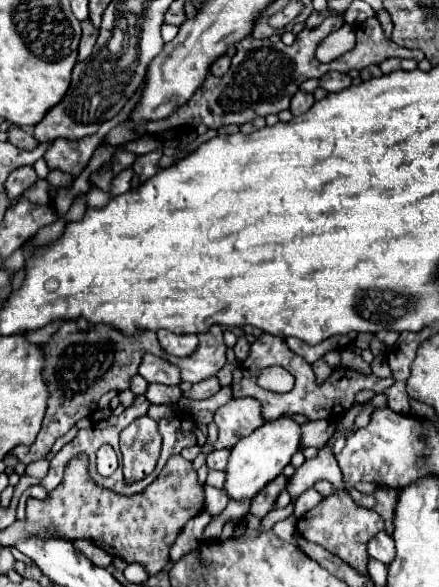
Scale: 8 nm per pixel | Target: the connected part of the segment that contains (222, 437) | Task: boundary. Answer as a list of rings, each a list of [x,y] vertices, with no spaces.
[[[247,397],[247,399],[231,399],[227,405],[219,407],[215,413],[215,423],[219,427],[219,437],[215,443],[201,447],[203,455],[209,455],[217,449],[231,449],[237,445],[239,439],[253,433],[257,427],[261,427],[263,415],[259,401]]]

